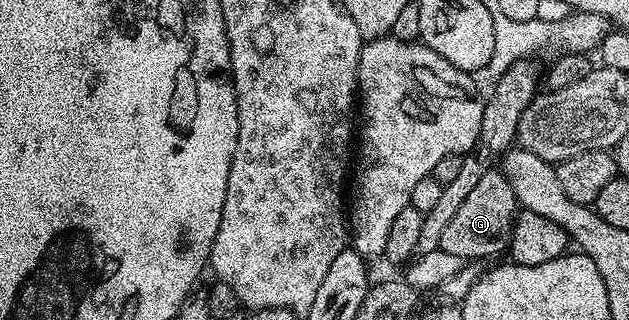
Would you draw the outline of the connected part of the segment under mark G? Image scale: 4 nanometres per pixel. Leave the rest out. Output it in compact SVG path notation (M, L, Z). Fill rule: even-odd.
M496 168L485 170L483 179L475 183L475 188L467 194L467 199L459 203L455 219L447 223L441 236L441 249L450 255L459 255L462 262L473 263L476 257L493 257L496 253L504 254L509 248L509 237L513 234L513 221L519 215L519 206L511 183L507 183L505 174Z

